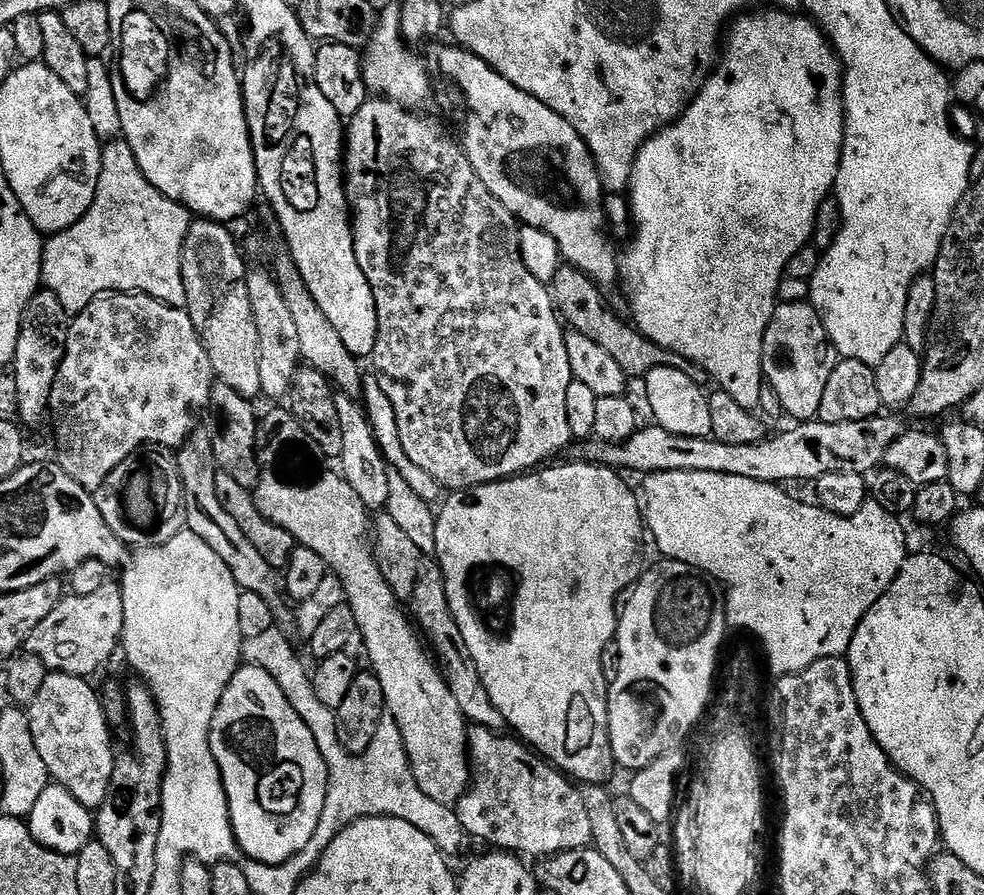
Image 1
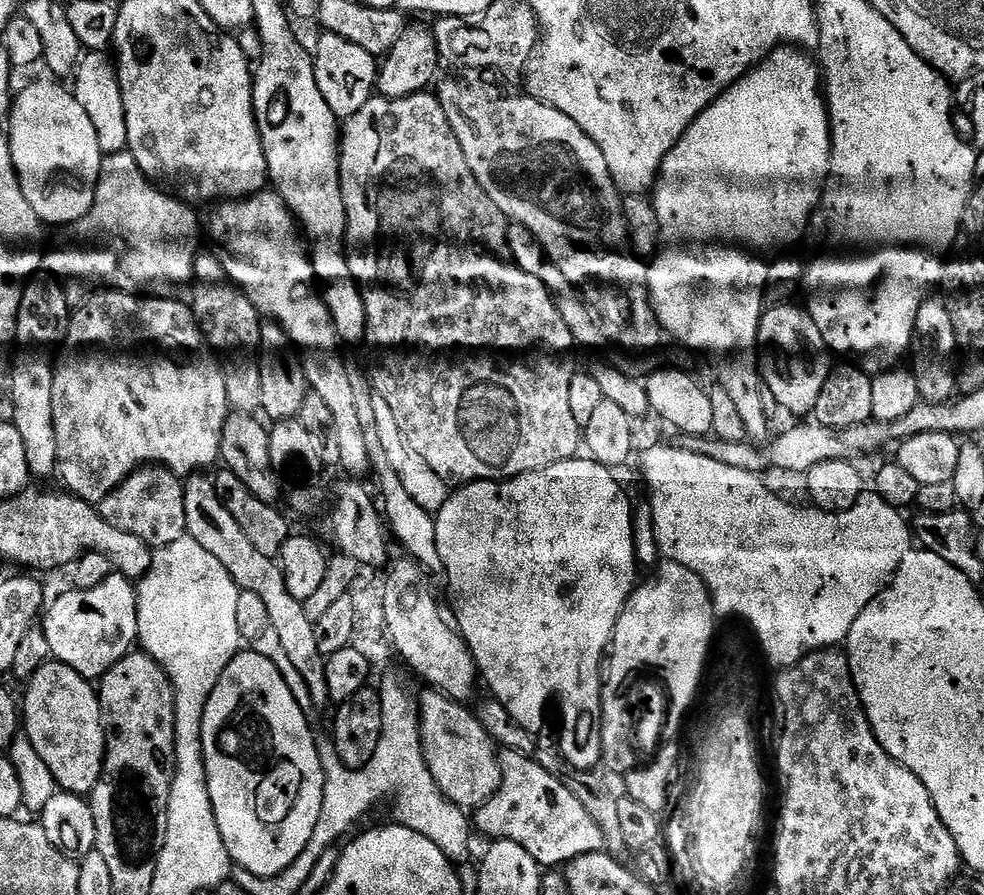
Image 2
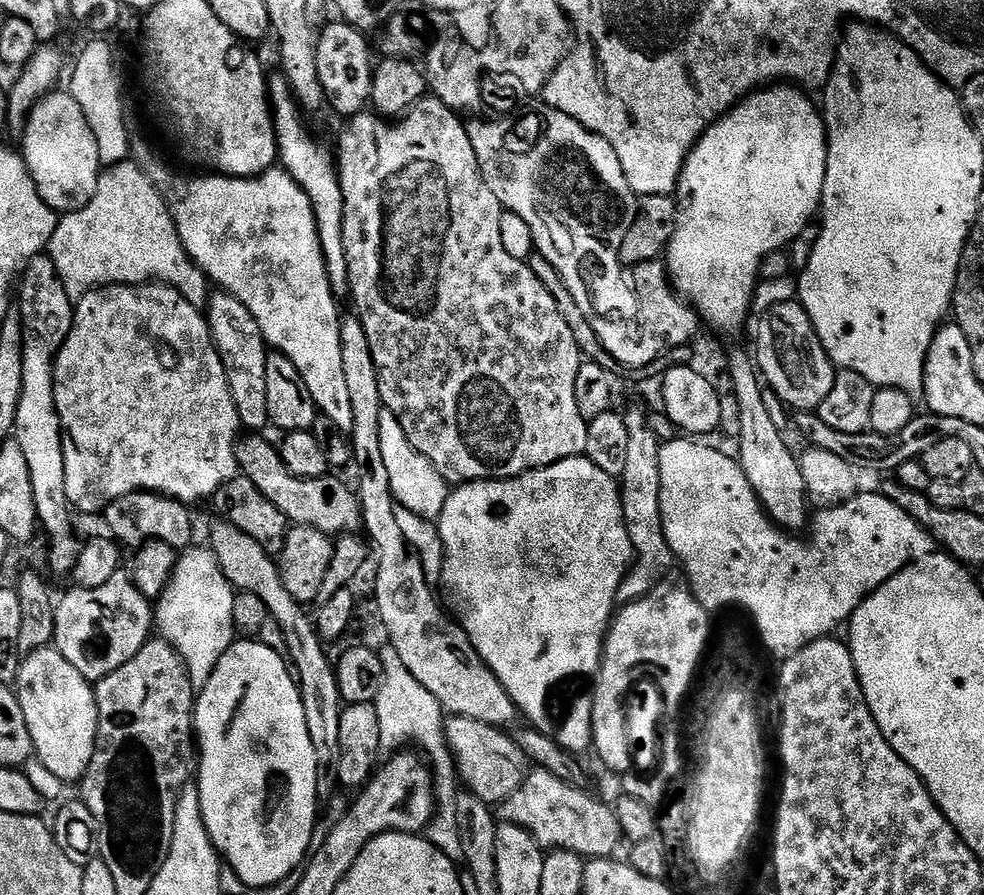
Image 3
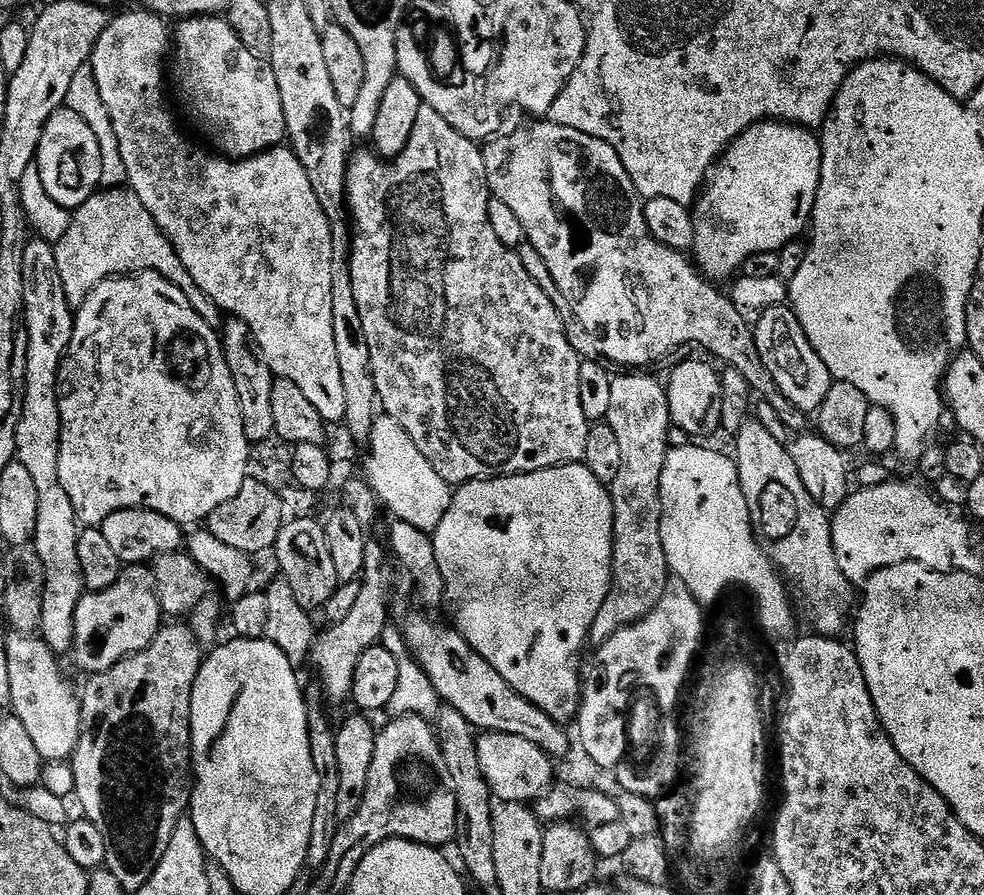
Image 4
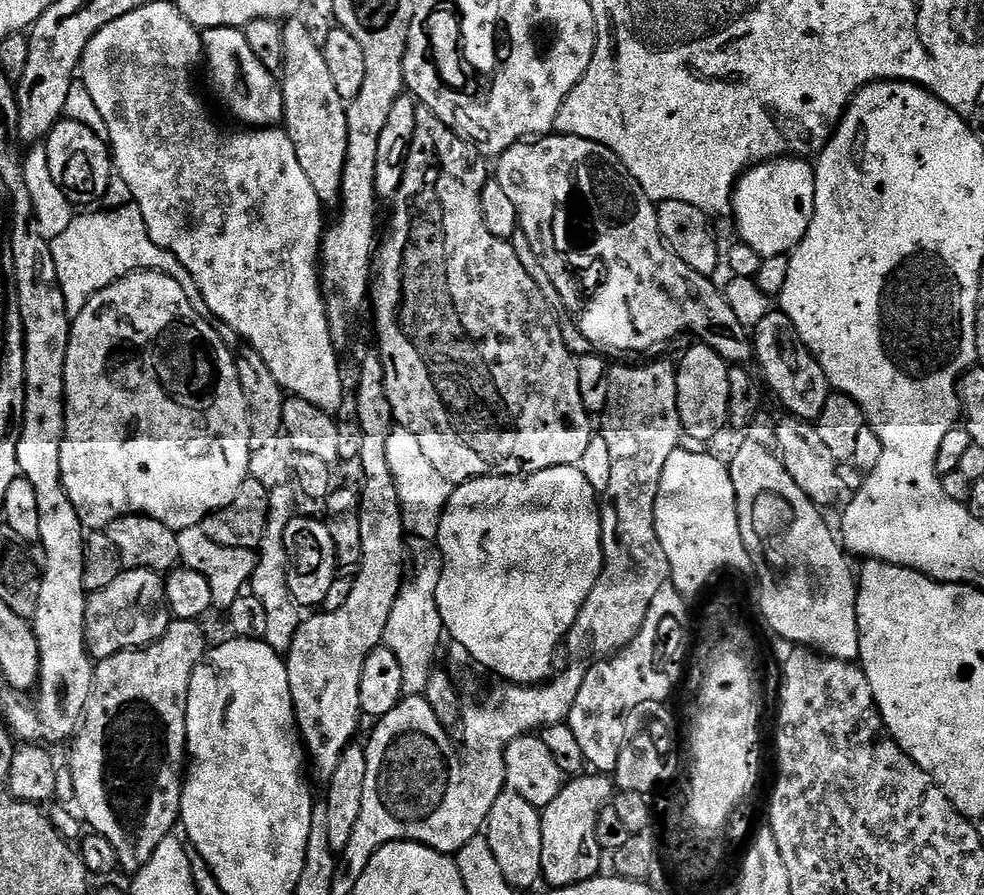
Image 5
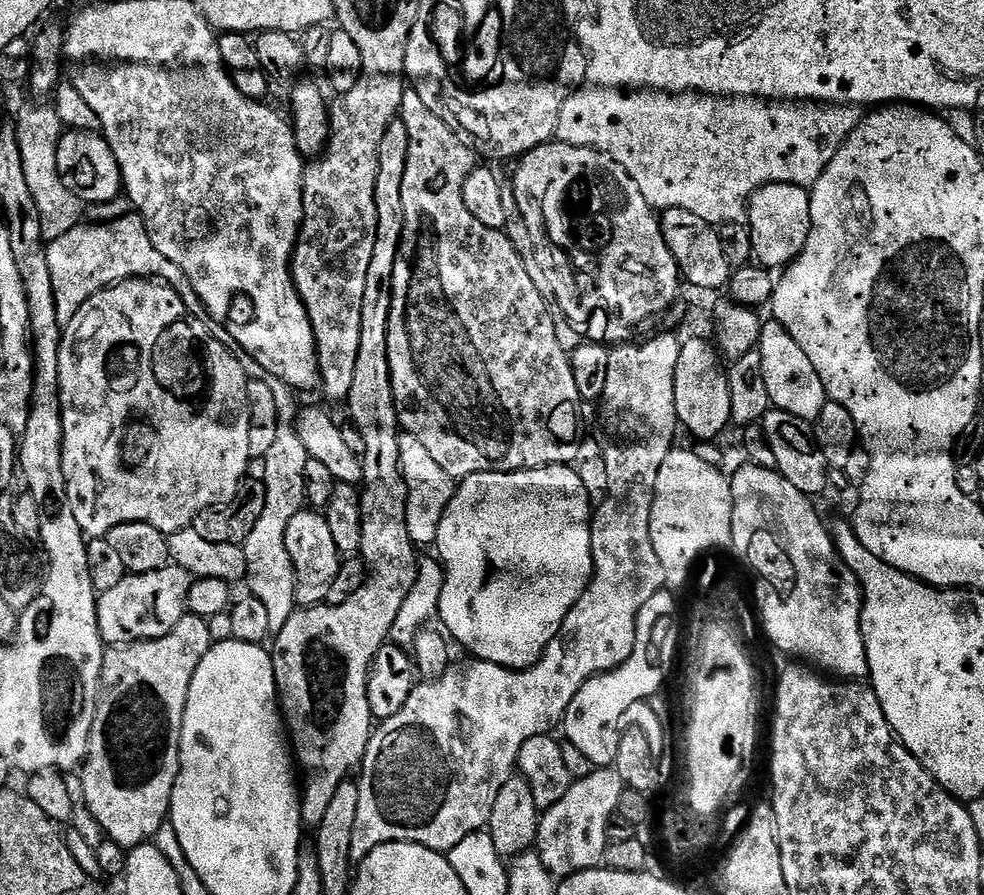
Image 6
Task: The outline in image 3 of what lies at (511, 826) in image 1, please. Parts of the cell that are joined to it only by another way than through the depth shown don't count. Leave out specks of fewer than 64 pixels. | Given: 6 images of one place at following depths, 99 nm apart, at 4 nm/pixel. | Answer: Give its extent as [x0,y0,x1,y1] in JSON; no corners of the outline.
[498,767,622,858]

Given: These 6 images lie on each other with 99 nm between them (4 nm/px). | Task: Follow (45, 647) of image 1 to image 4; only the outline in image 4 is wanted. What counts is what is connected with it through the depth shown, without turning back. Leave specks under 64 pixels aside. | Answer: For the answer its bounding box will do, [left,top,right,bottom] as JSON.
[71,567,162,674]

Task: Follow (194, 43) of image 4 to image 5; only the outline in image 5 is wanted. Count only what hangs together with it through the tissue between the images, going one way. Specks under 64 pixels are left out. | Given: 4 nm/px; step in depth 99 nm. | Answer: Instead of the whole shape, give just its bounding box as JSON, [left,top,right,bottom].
[202,28,284,129]

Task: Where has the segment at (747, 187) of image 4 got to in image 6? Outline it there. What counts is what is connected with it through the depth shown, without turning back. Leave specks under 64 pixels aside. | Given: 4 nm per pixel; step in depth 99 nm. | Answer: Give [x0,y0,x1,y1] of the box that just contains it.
[747,184,812,270]

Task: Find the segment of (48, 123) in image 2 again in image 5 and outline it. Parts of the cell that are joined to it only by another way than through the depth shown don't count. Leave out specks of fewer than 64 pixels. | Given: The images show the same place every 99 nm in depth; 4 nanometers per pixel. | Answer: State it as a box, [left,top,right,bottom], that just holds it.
[46,118,114,206]

